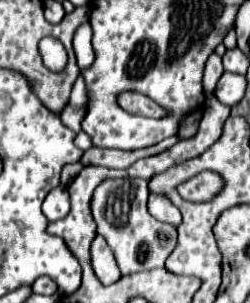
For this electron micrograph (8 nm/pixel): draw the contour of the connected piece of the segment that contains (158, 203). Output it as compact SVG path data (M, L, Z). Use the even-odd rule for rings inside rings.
M150 194L150 198L148 198L148 212L156 220L172 224L172 226L178 226L182 222L182 214L178 212L178 208L166 196Z

